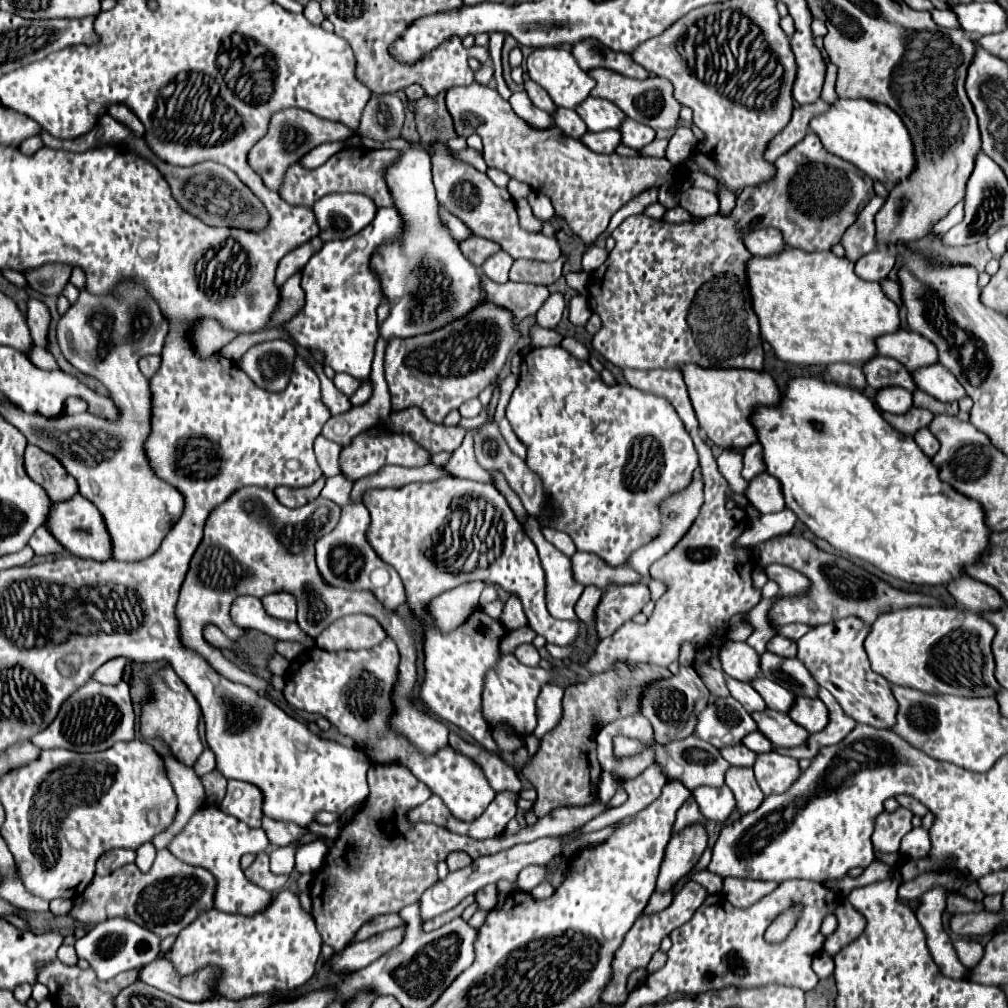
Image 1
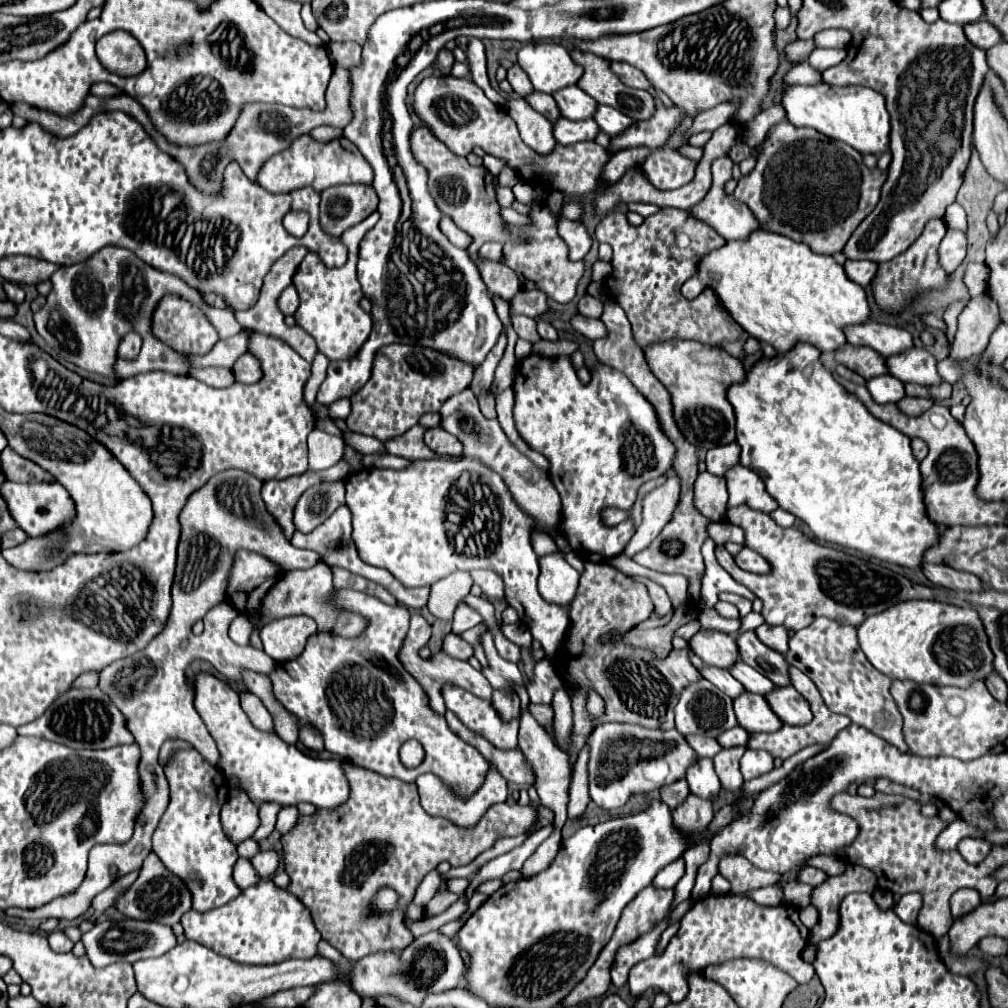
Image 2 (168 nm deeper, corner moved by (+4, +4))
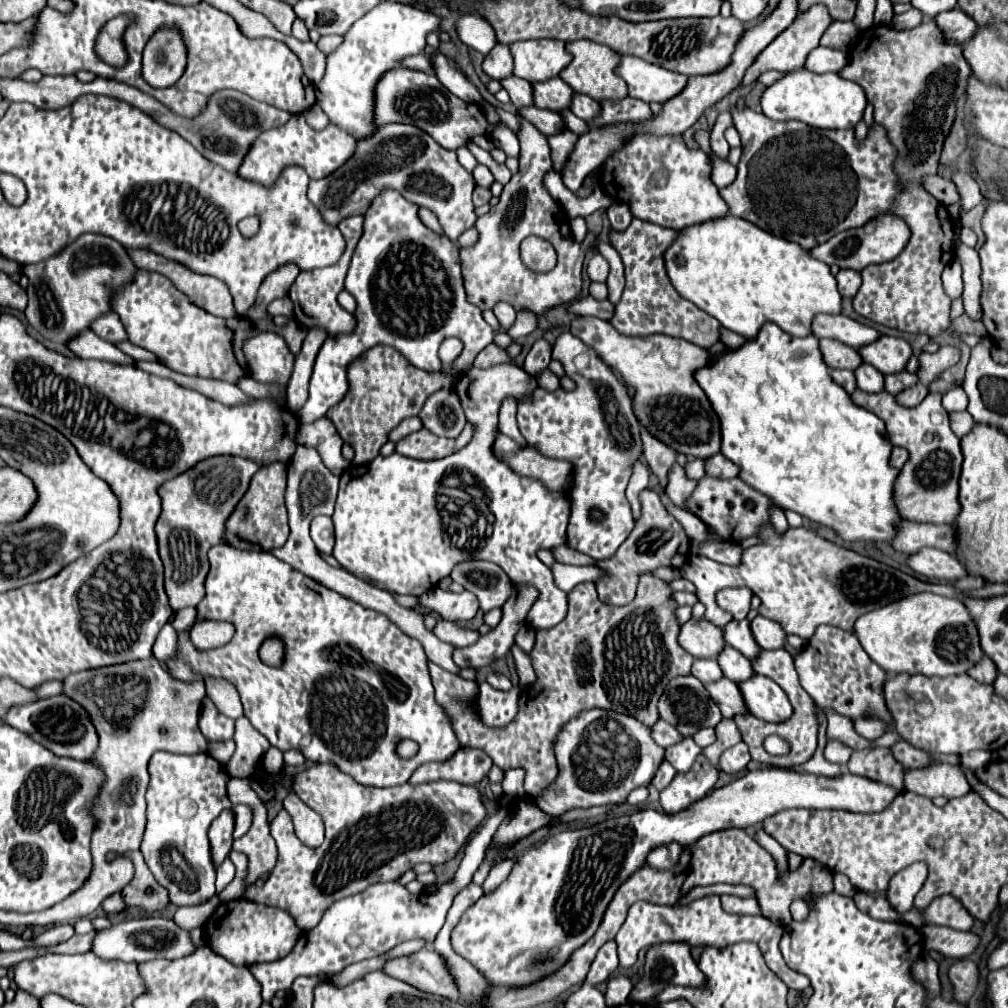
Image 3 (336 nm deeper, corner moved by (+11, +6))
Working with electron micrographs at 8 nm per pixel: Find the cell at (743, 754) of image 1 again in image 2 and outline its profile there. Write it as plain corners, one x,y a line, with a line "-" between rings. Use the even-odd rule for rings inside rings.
687,734
687,736
685,736
685,740
687,740
687,744
689,744
689,746
693,746
693,750
695,750
699,756
713,758
713,754
717,754
719,750
723,750
721,746
717,746
717,740
715,740
715,738

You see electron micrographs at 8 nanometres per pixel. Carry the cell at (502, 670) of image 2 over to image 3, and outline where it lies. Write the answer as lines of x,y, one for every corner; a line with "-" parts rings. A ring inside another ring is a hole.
438,620
436,628
434,628
434,634
444,640
444,642
450,642
454,644
456,648
460,646
470,646
474,642
478,642
480,638
480,632
478,630
472,630
472,628
464,628
456,622
446,622
446,620

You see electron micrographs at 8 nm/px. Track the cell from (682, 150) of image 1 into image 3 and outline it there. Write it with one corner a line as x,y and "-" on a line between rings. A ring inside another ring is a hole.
812,6
808,12
804,12
802,16
798,16
798,20
792,22
792,26
788,26
778,38
774,38
766,50
762,50
762,54
754,60
754,64
746,70
746,76
742,78
742,84
738,88
744,88
744,86
750,86
752,82
756,82
756,78
766,72
766,70
780,70
780,72
794,72
798,68
804,66
804,60
808,56
810,50
814,50
820,42
820,36
824,34
824,30
828,28
828,24
832,22
828,10
824,6

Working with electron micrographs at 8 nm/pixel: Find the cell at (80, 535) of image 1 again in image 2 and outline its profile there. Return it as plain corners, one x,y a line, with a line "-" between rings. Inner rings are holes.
3,482
1,484
1,496
7,504
7,510
15,524
25,530
27,536
47,534
49,530
55,530
61,526
61,522
67,522
73,518
73,500
69,500
69,494
65,494
63,486
59,482

